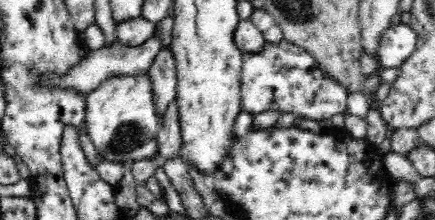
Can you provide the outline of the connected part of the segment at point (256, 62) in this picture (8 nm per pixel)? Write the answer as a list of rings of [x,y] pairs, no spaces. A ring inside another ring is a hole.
[[[286,39],[278,44],[266,43],[260,54],[246,53],[240,78],[241,110],[254,114],[265,111],[293,113],[321,122],[335,114],[344,113],[348,98],[346,89],[338,81],[324,77],[306,50],[299,49]]]

